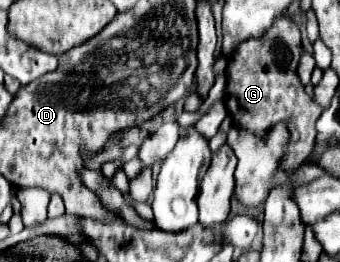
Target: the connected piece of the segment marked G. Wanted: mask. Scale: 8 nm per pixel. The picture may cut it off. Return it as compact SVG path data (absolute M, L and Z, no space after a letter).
M277 17L277 31L273 27L259 39L243 41L235 49L227 65L227 89L223 101L231 115L233 125L263 135L273 125L285 123L289 131L289 141L279 161L281 171L295 171L311 155L317 135L315 121L323 111L317 103L311 101L311 97L305 93L305 87L297 77L299 53L301 53L301 35L297 25L293 25L283 17Z

